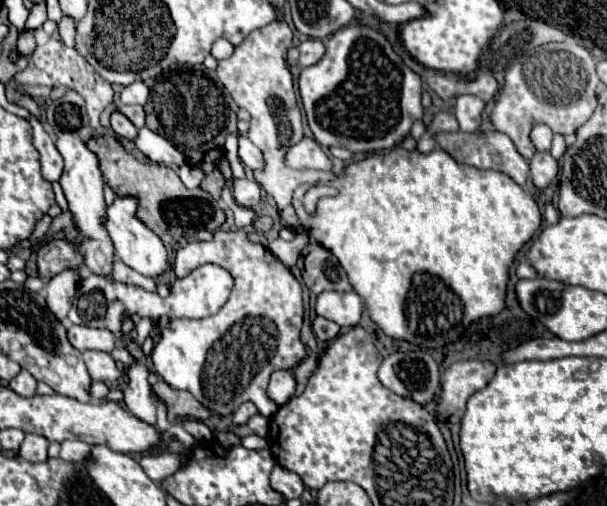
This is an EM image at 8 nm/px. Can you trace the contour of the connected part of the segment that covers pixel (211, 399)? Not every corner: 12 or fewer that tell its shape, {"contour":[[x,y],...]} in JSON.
{"contour":[[243,229],[177,251],[229,301],[171,319],[153,371],[221,417],[303,361],[301,285]]}

